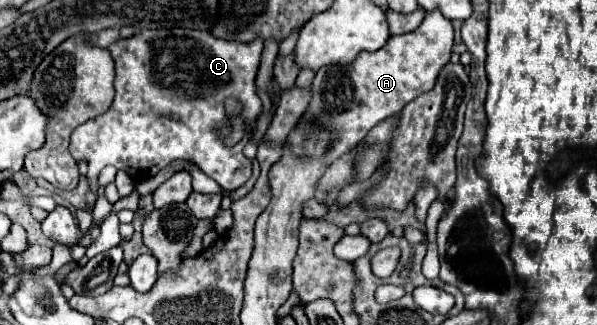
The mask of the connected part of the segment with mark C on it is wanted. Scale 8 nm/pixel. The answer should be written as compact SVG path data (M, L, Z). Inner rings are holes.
M184 28L140 30L138 34L130 38L110 44L108 52L116 64L114 102L106 114L78 126L70 140L70 154L78 162L88 164L86 178L88 178L90 193L86 195L87 200L95 200L98 196L98 172L104 166L116 166L118 170L124 170L126 174L130 174L130 170L146 172L148 176L148 172L162 170L174 160L188 160L196 164L204 174L214 178L226 192L240 188L252 174L252 162L242 154L242 148L246 146L250 138L250 132L240 144L236 144L234 148L226 148L222 136L216 132L216 126L222 126L222 130L228 132L224 100L232 96L244 104L242 118L246 120L246 124L250 128L256 126L256 118L262 110L262 102L256 96L254 78L260 64L262 44L264 44L262 36L254 38L248 44L242 44L242 42L228 42L222 38L214 38L202 30L184 30ZM172 114L176 114L180 120L178 122L172 120L170 118Z

